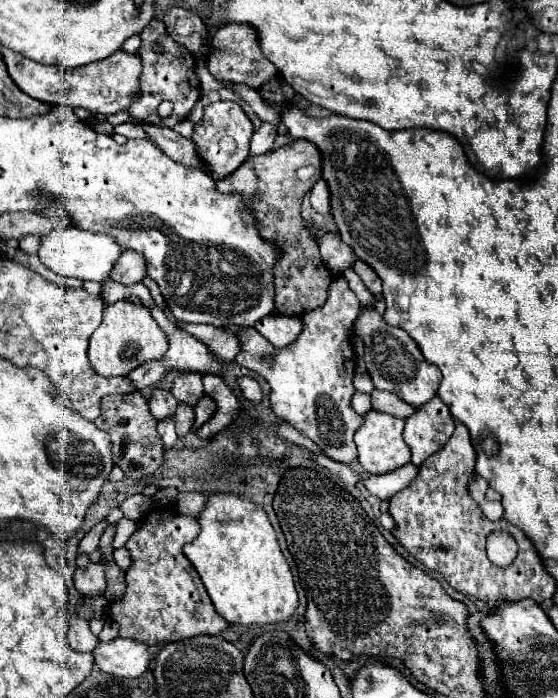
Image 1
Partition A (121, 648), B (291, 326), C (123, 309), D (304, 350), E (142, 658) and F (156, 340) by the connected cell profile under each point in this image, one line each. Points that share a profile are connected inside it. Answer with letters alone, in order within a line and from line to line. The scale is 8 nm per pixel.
A E
B
C F
D

